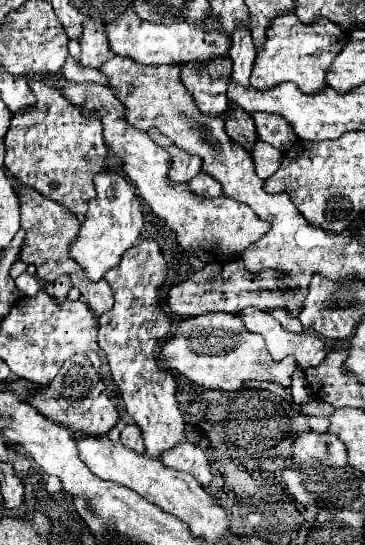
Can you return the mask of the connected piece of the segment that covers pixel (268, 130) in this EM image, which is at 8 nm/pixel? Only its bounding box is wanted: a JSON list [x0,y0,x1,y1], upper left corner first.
[253,113,297,151]

